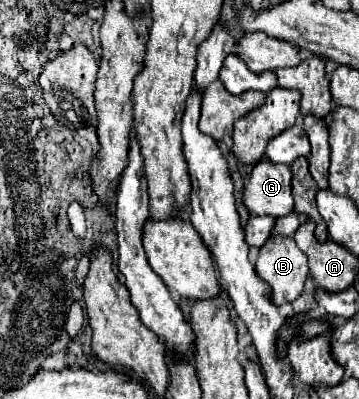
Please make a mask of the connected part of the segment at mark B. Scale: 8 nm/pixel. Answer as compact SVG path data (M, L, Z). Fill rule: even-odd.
M270 237L258 253L256 273L268 283L276 307L300 297L308 277L308 259L292 237Z

